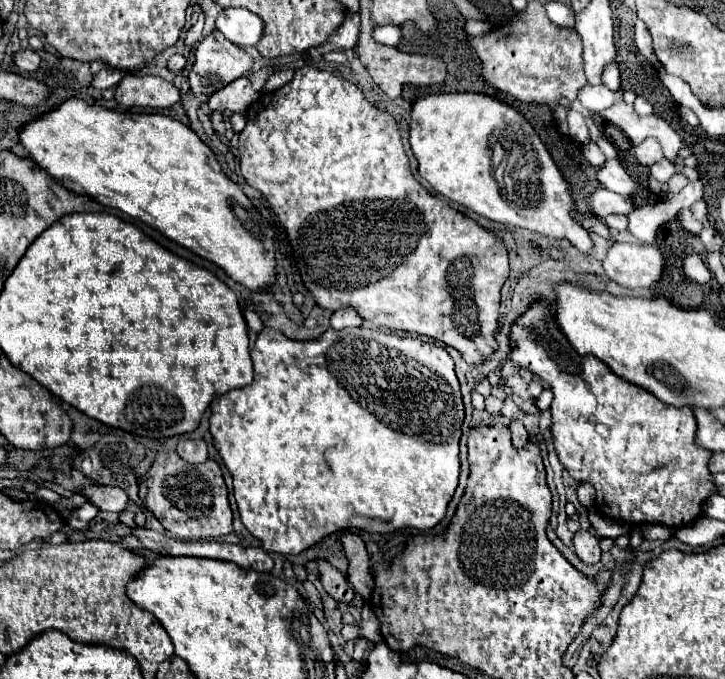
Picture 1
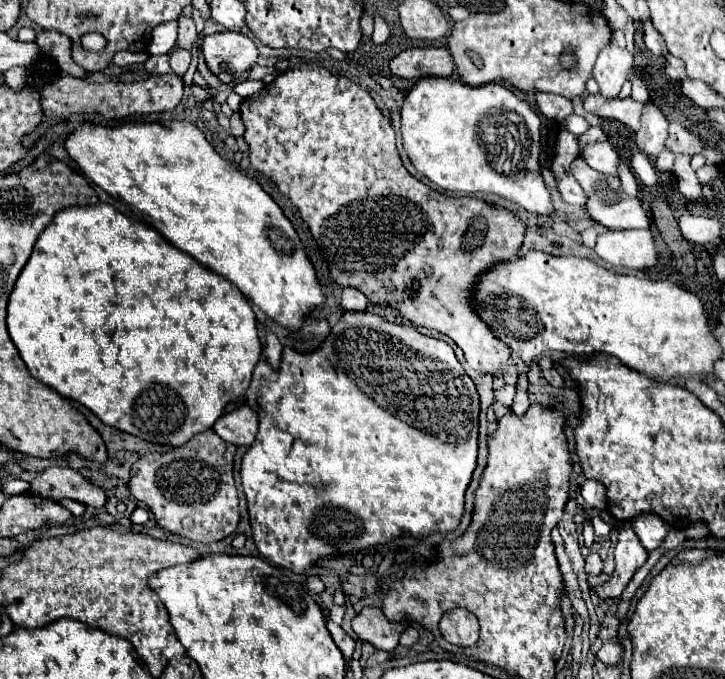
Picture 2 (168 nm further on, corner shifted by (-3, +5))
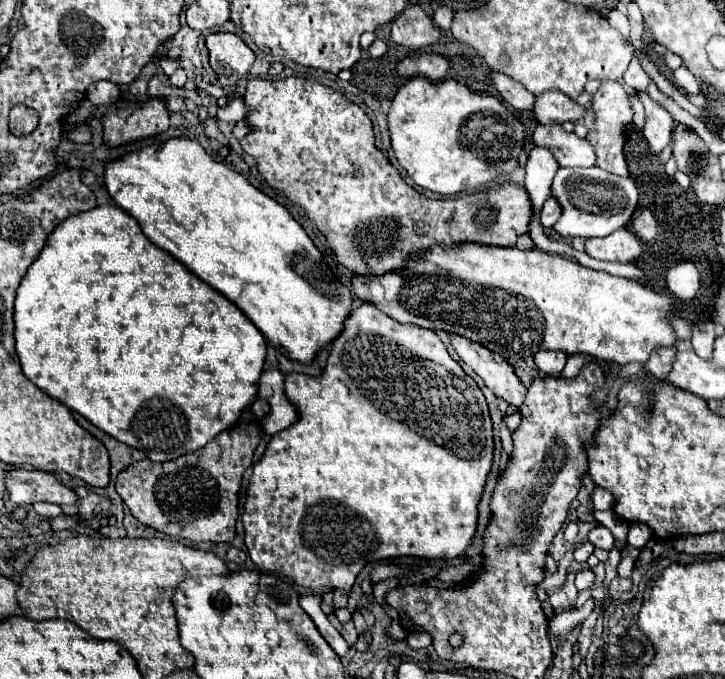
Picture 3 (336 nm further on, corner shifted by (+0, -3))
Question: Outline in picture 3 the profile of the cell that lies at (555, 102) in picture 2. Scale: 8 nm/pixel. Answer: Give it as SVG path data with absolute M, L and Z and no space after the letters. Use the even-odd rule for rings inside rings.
M491 72L489 78L507 104L511 104L517 110L529 110L529 104L533 104L533 96L521 84L517 84L513 78L501 72Z

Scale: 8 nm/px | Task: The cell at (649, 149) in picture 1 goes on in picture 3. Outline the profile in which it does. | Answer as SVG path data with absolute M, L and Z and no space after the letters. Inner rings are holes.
M635 92L635 96L643 102L645 106L645 114L647 114L647 122L645 122L645 128L643 128L643 136L647 138L649 146L651 146L651 152L659 154L671 140L671 114L661 106L657 104L647 92Z

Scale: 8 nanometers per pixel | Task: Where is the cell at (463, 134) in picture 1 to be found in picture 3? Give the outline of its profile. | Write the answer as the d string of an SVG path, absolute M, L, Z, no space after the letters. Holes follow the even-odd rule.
M409 78L391 100L387 112L391 148L397 156L401 168L411 176L411 180L437 194L457 194L463 190L473 190L481 184L491 182L497 176L511 174L517 168L517 156L523 150L523 124L495 98L489 94L477 94L457 80L433 82L429 78Z

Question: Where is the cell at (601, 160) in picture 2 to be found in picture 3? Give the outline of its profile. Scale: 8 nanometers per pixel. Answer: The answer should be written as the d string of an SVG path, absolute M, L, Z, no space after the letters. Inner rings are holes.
M539 124L531 136L535 146L549 148L559 166L579 168L579 166L595 166L593 146L585 138L579 138L575 132L565 132L559 124L543 126Z

